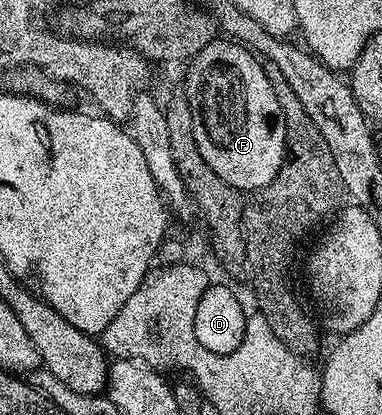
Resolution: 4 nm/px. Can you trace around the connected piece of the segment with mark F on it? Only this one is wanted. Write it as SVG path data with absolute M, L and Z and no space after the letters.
M227 39L211 40L191 59L186 68L186 76L190 80L186 100L192 111L192 136L196 139L197 148L195 151L206 158L218 178L230 182L230 186L239 188L241 193L251 194L271 183L284 165L287 128L283 108L279 105L279 93L272 85L271 78L264 73L265 65L258 59L257 53L235 39Z

